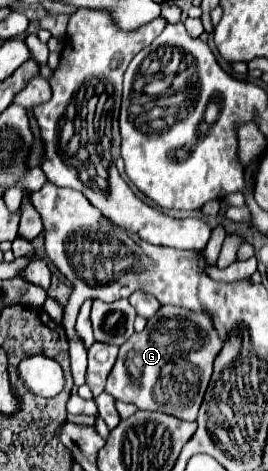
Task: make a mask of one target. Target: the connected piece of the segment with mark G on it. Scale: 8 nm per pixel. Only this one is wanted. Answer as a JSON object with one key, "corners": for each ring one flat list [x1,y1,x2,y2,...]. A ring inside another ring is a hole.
{"corners":[[161,306,155,316,147,320,147,326,143,332,133,334,119,350,119,358,107,378,107,388,115,400,135,404,137,410,151,410,151,412,163,412,169,416,175,416,179,420,193,422,197,418,197,410,201,406,203,394,207,390,207,384,213,374,213,362,219,356,223,348,223,340,219,338,211,318,207,312,193,312,179,306]]}

